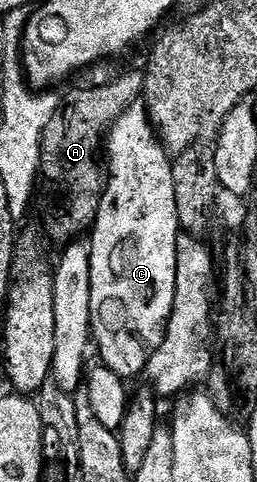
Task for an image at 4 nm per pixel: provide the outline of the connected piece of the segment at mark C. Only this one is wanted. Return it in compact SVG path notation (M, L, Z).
M137 100L127 106L120 113L118 120L110 127L106 135L106 185L104 195L98 208L96 223L92 225L90 231L90 324L92 325L92 341L94 350L100 353L99 361L110 372L114 372L120 378L131 380L145 373L148 368L150 356L158 352L158 344L166 336L168 321L174 308L174 280L176 279L175 250L176 241L181 236L180 221L178 220L178 204L174 204L174 176L172 175L173 159L169 151L165 150L160 139L156 137L156 127L153 126L150 116L148 115L147 105L143 101Z

